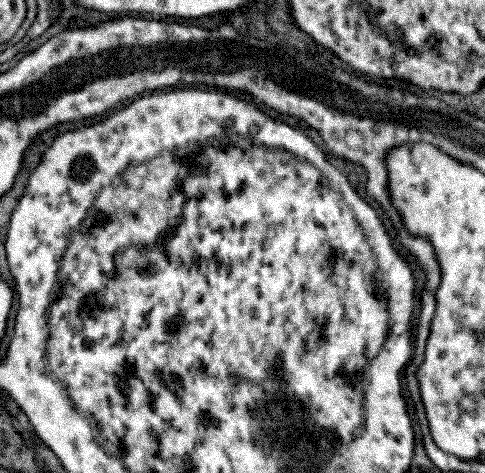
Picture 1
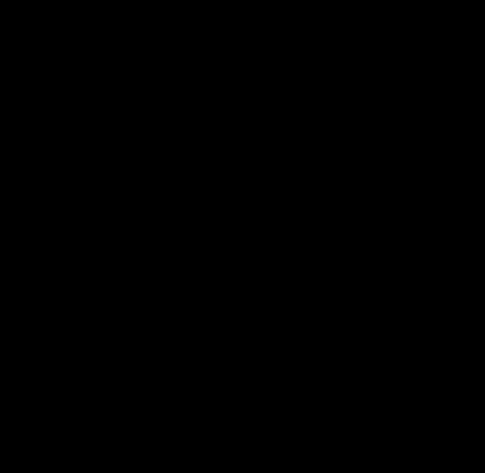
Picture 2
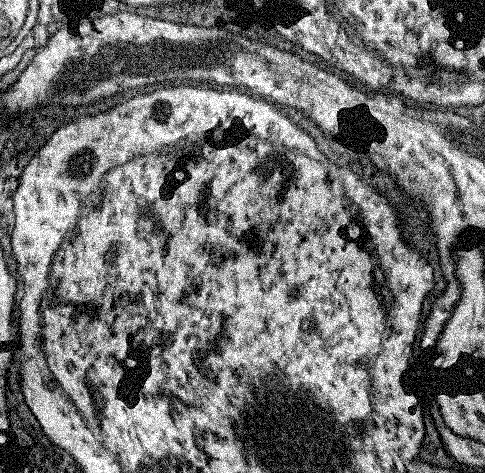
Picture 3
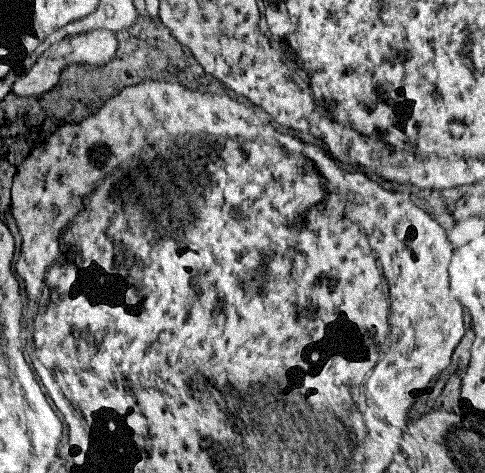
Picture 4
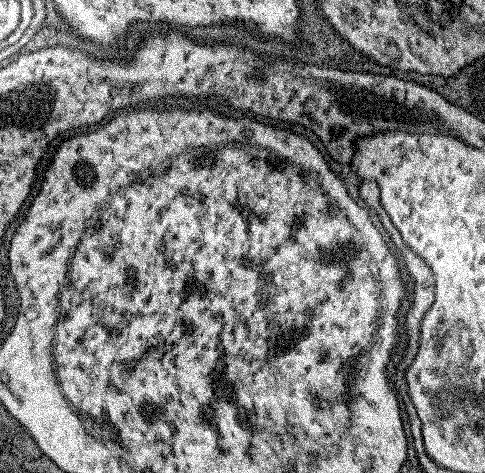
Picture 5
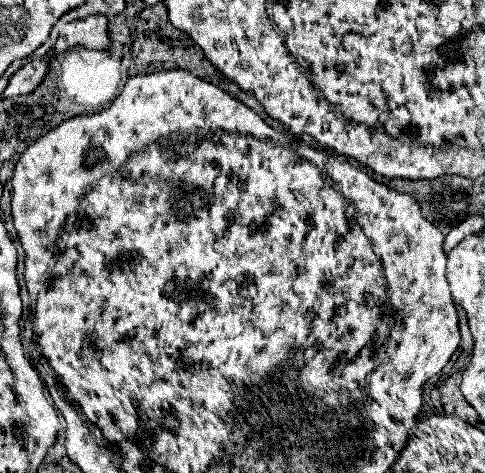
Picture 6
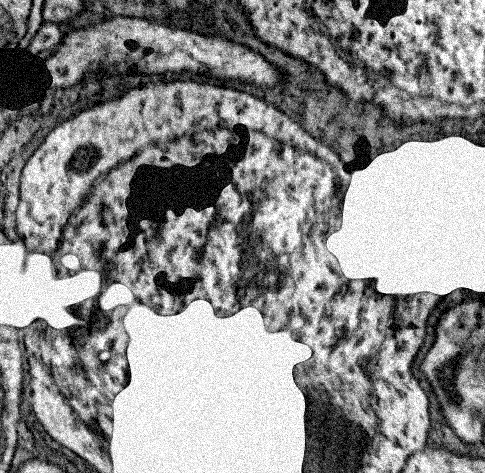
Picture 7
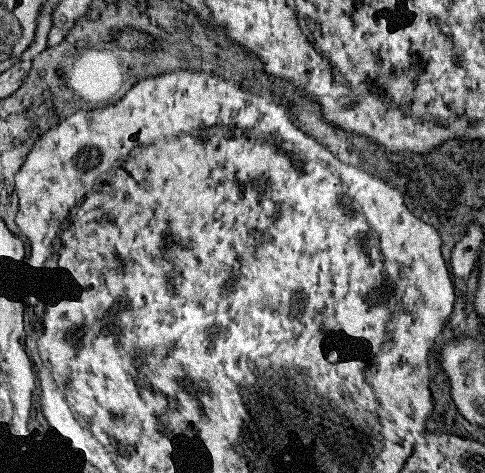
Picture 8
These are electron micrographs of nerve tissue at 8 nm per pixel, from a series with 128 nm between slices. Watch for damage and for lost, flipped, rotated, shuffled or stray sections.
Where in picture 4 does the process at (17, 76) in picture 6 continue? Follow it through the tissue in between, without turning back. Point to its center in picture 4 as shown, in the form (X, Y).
(97, 48)

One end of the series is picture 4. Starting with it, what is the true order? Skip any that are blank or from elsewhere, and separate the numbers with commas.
4, 6, 8, 7, 3, 1, 5

